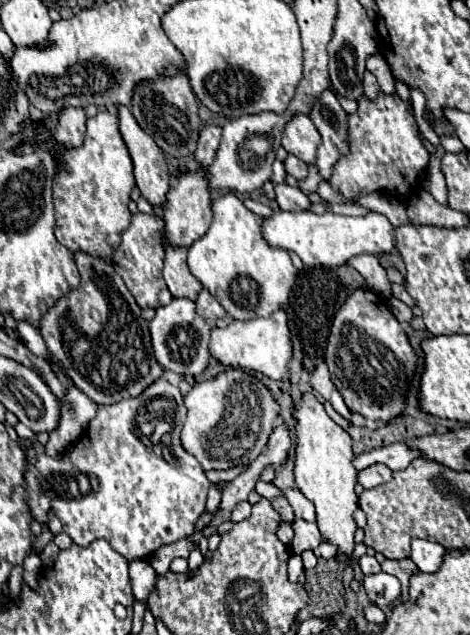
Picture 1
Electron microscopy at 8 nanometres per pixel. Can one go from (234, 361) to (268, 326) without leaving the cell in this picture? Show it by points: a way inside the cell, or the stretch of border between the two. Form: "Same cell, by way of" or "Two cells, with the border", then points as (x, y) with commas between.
Same cell, by way of (237, 349), (250, 335)

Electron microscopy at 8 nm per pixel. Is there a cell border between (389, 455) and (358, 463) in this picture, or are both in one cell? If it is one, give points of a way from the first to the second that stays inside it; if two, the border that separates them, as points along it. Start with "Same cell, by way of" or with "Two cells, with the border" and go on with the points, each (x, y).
Same cell, by way of (373, 455)

